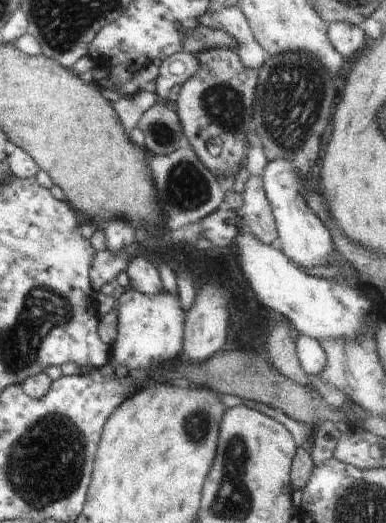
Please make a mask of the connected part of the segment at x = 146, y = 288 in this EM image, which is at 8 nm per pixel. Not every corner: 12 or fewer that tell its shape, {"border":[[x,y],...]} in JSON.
{"border":[[132,259],[125,272],[130,288],[144,296],[163,290],[155,264]]}

